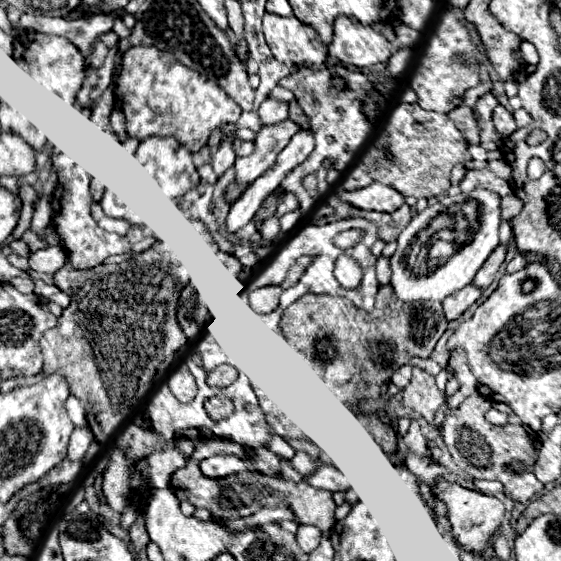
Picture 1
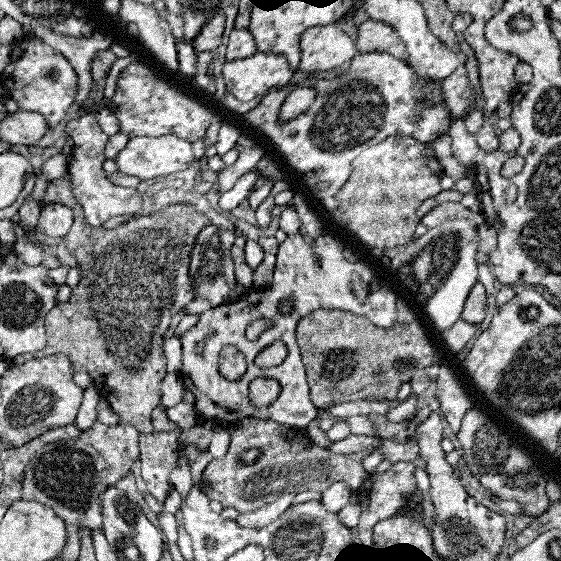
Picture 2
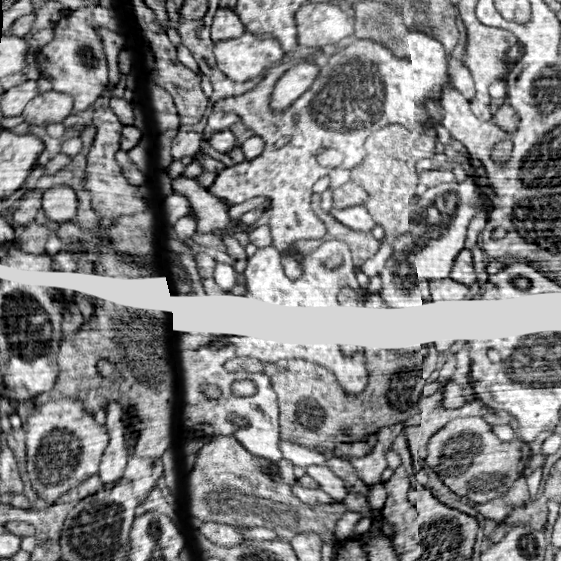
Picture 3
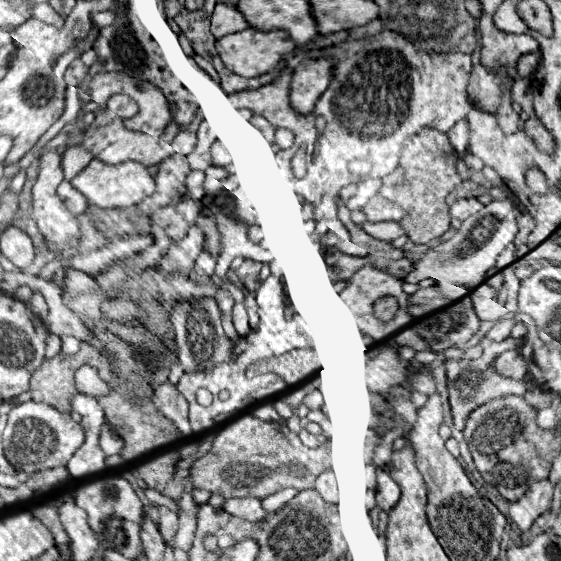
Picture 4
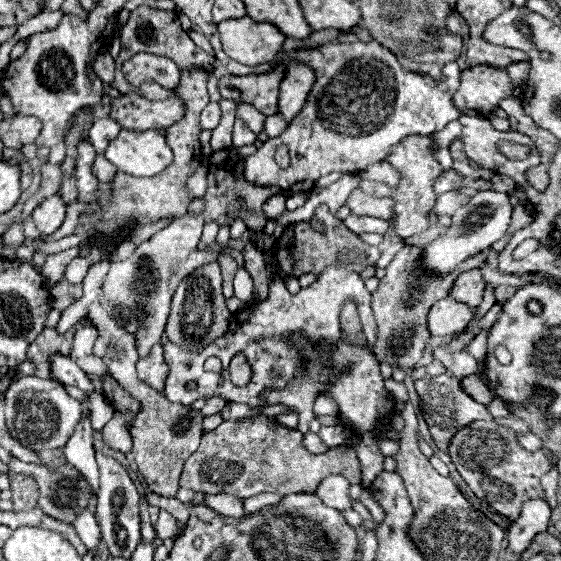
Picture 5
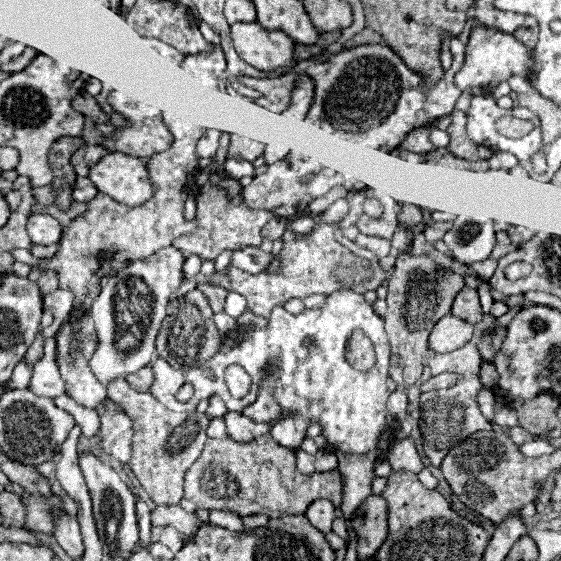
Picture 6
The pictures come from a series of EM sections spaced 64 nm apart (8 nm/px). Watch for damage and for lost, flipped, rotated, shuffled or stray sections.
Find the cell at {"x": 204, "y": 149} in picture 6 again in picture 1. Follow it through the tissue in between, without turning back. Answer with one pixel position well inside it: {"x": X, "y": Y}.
{"x": 225, "y": 158}

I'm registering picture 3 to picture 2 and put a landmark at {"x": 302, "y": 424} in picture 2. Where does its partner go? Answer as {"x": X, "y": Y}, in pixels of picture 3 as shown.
{"x": 273, "y": 461}

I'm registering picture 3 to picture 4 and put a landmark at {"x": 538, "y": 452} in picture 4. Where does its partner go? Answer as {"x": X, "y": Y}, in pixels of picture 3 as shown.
{"x": 508, "y": 459}

